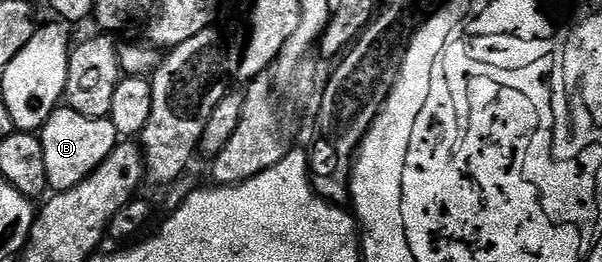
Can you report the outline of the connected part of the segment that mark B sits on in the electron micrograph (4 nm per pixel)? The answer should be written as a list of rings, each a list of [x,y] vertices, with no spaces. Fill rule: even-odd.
[[[69,107],[55,109],[46,121],[46,126],[40,130],[40,136],[44,147],[44,163],[48,166],[48,183],[54,191],[79,185],[115,152],[114,144],[120,141],[116,127],[109,119],[80,115]]]

